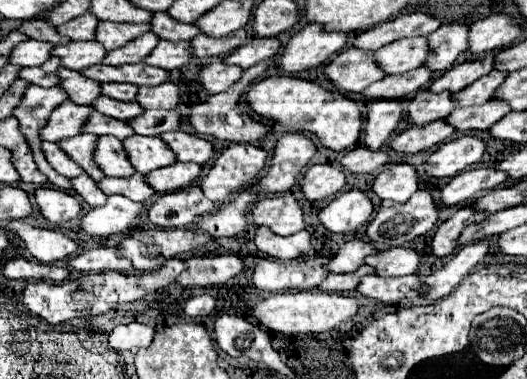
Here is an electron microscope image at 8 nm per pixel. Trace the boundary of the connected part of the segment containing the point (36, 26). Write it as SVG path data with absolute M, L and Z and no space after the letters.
M31 19L31 21L25 21L19 31L23 31L25 35L31 35L33 39L37 41L49 41L53 45L65 45L69 43L69 37L61 35L57 31L57 27L53 27L49 21L45 19Z

